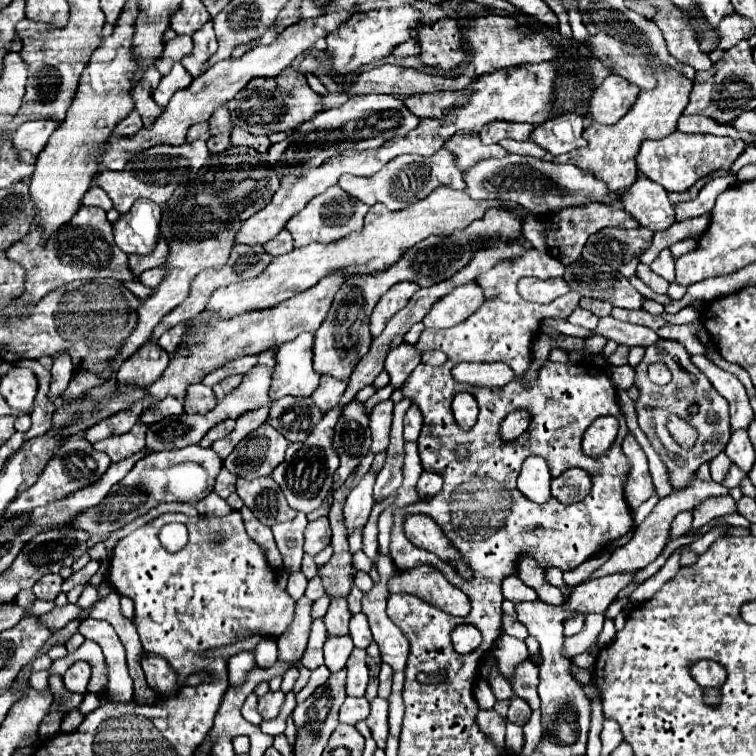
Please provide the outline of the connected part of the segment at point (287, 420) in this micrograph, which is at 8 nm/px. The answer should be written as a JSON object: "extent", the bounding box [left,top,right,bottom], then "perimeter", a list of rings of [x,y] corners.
{"extent":[267,396,321,442],"perimeter":[[[285,396],[273,402],[267,424],[281,432],[289,442],[303,442],[321,416],[321,410],[317,410],[311,398]]]}

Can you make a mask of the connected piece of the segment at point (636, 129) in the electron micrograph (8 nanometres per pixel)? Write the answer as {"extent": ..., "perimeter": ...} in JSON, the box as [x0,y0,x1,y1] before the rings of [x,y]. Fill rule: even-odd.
{"extent":[551,68,693,192],"perimeter":[[[667,68],[665,72],[657,72],[657,88],[641,90],[633,108],[617,124],[613,126],[603,126],[597,122],[591,124],[583,132],[583,138],[587,140],[585,148],[555,156],[551,160],[557,164],[569,162],[581,168],[583,172],[591,172],[593,176],[603,180],[611,192],[621,192],[623,188],[629,188],[637,180],[635,156],[639,152],[641,142],[661,140],[677,130],[677,118],[681,116],[681,112],[685,110],[689,102],[691,88],[693,88],[693,82],[687,80],[681,72],[675,72],[671,68]]]}

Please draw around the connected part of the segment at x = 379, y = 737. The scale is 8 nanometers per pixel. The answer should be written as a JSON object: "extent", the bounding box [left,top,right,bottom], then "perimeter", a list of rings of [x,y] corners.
{"extent":[365,698,389,748],"perimeter":[[[375,698],[371,702],[371,714],[369,718],[365,720],[371,734],[373,734],[373,740],[377,742],[377,748],[385,748],[385,742],[387,742],[387,734],[389,734],[389,726],[387,726],[387,700],[383,698]]]}

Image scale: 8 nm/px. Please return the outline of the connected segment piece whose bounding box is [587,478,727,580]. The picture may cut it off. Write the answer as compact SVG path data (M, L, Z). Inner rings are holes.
M693 478L691 485L687 488L679 490L676 494L671 494L671 496L667 496L667 498L663 498L663 500L659 500L659 504L657 504L657 506L653 508L653 512L647 516L647 520L635 528L633 538L629 540L629 544L623 546L623 548L613 550L611 558L609 558L601 568L597 568L587 580L593 580L593 578L605 576L605 574L615 574L615 572L637 572L637 570L645 568L645 566L651 564L651 562L661 554L661 550L665 548L665 544L667 544L667 540L669 540L671 522L673 522L673 518L675 518L679 512L683 512L683 510L693 510L693 508L699 506L705 498L721 496L721 494L727 494L725 486L721 486L721 484L713 482L713 480L711 480L711 482L701 482L701 480Z

